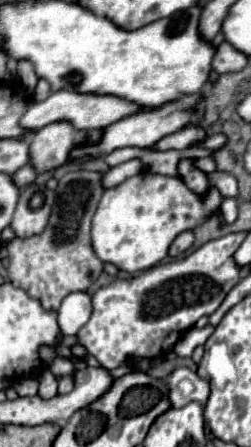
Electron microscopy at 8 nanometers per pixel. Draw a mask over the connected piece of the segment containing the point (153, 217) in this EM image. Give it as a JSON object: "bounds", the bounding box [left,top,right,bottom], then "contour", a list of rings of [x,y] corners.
{"bounds":[92,170,222,272],"contour":[[[142,170],[120,186],[104,190],[92,220],[94,252],[102,262],[110,262],[124,272],[148,270],[168,256],[174,236],[202,226],[220,204],[222,196],[216,186],[210,186],[204,194],[196,194],[178,176]]]}

